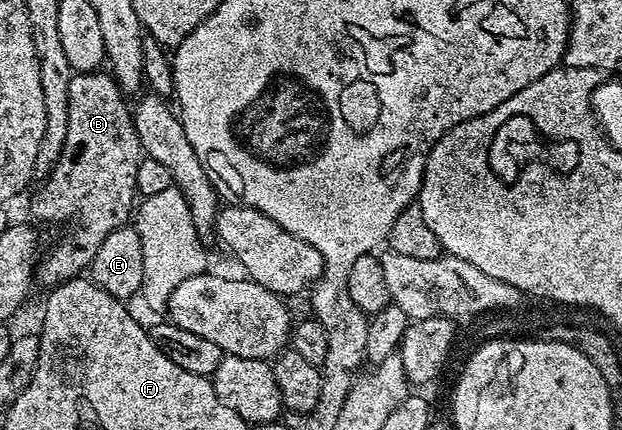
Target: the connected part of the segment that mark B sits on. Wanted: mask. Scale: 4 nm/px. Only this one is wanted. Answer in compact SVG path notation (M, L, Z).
M74 72L67 91L67 143L56 167L44 178L41 189L31 203L34 217L43 221L65 221L73 218L75 213L81 213L69 237L63 238L46 257L44 254L35 266L36 280L42 281L46 290L56 288L67 278L82 276L95 259L95 251L99 251L103 239L132 218L137 197L135 176L138 175L138 164L143 154L130 102L125 101L128 101L126 94L121 92L117 80L108 72Z

